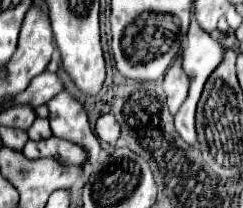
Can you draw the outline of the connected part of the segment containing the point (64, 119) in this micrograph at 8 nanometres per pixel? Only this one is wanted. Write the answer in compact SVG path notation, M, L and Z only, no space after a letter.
M61 91L47 103L47 107L53 135L59 139L69 139L79 147L85 147L85 151L89 151L89 163L81 163L81 169L89 177L97 175L101 167L101 145L91 131L87 113L83 111L81 103L75 101L67 91Z

